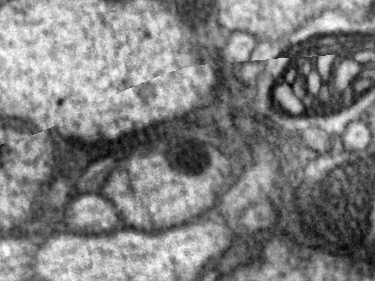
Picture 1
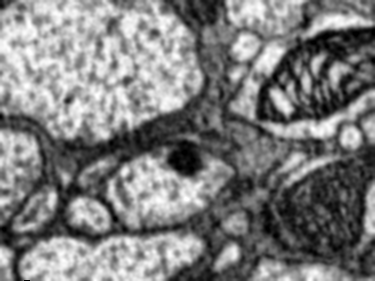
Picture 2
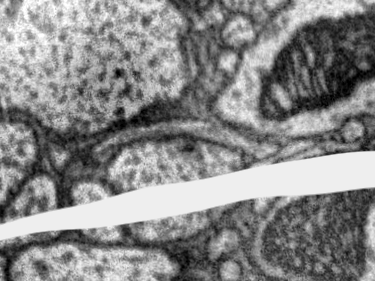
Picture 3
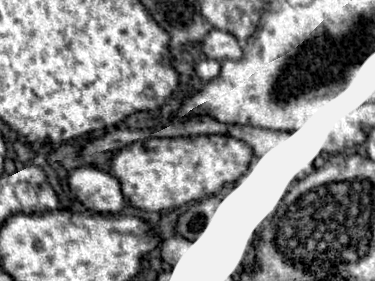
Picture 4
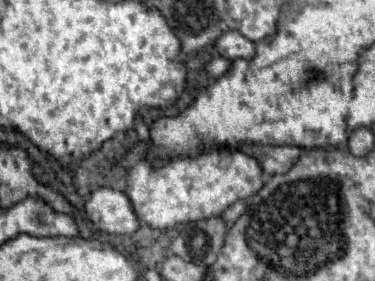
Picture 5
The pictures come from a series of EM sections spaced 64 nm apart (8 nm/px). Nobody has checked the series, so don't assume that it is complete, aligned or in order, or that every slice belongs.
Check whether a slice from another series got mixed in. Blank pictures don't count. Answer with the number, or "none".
none

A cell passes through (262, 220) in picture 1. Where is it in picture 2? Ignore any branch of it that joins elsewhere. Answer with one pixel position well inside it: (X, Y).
(236, 225)

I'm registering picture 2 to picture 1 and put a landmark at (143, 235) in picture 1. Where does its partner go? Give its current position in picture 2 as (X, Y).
(135, 237)

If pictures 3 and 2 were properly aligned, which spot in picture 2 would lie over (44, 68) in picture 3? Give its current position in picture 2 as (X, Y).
(45, 76)

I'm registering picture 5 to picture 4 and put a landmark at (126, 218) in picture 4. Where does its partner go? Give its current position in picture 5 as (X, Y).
(132, 238)

